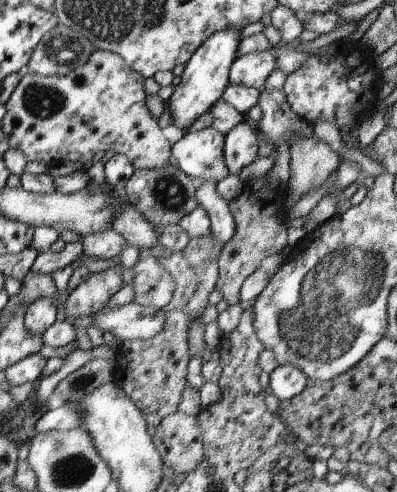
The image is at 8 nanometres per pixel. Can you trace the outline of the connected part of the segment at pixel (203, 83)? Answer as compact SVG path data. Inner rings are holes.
M229 27L229 29L215 31L192 53L179 76L179 83L174 87L167 101L164 101L169 111L170 126L184 134L197 117L208 111L214 102L220 100L228 84L229 65L236 58L238 42L239 30Z

